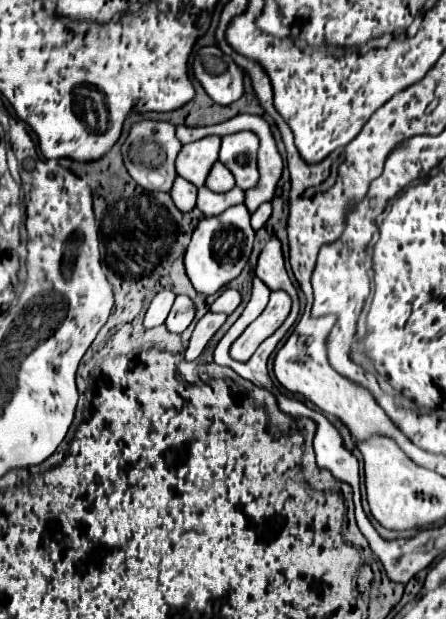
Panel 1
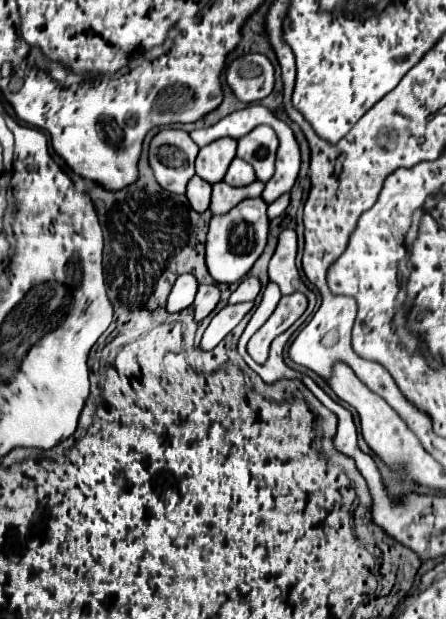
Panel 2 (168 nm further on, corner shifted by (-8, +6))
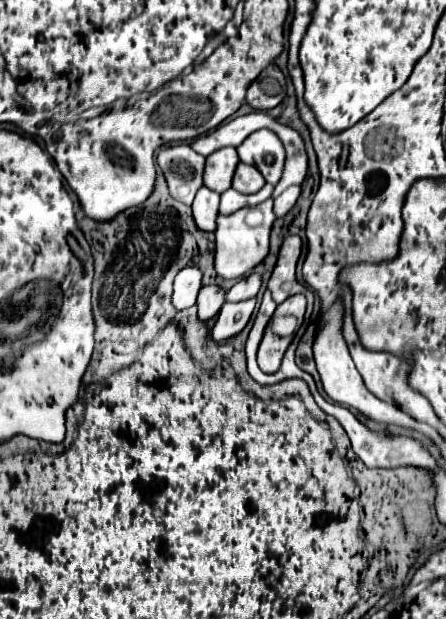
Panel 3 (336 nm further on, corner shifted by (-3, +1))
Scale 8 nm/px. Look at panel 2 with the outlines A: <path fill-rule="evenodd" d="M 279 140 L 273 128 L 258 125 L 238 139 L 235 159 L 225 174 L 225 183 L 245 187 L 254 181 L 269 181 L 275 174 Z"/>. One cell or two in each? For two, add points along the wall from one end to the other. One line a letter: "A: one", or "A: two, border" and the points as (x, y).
A: two, border (235, 156), (239, 156), (251, 166), (257, 180)

